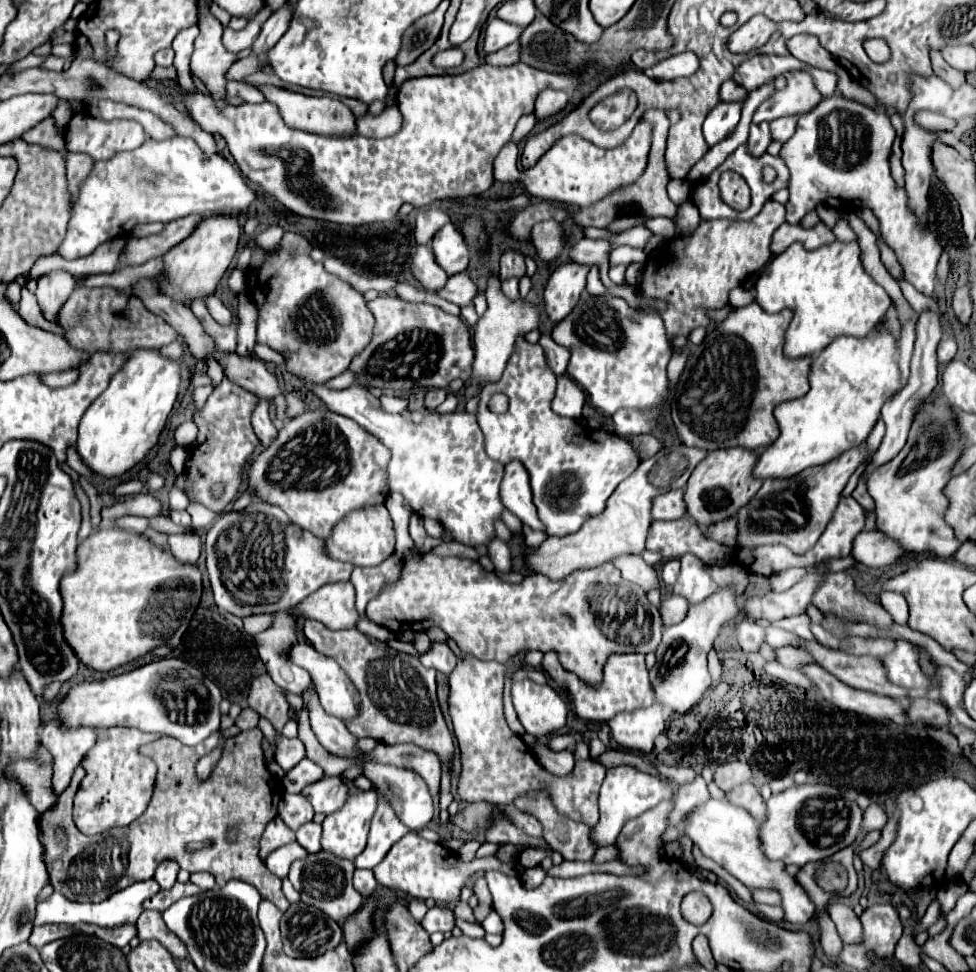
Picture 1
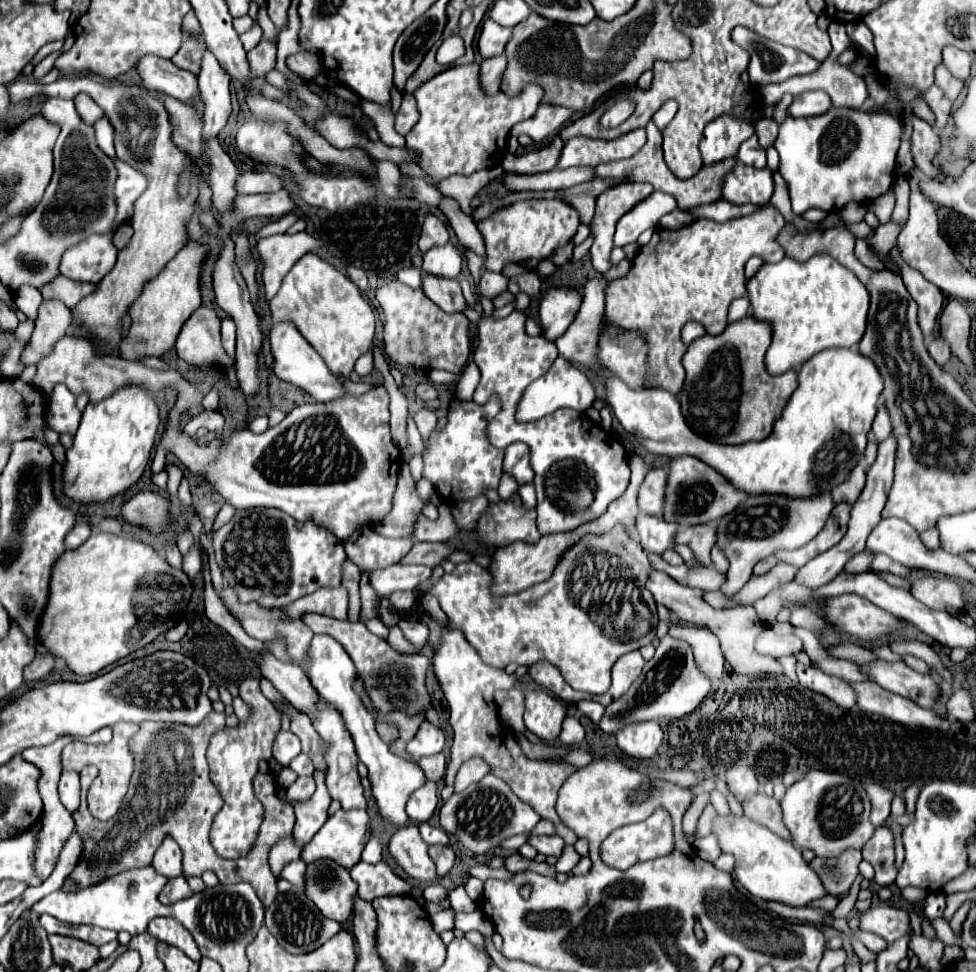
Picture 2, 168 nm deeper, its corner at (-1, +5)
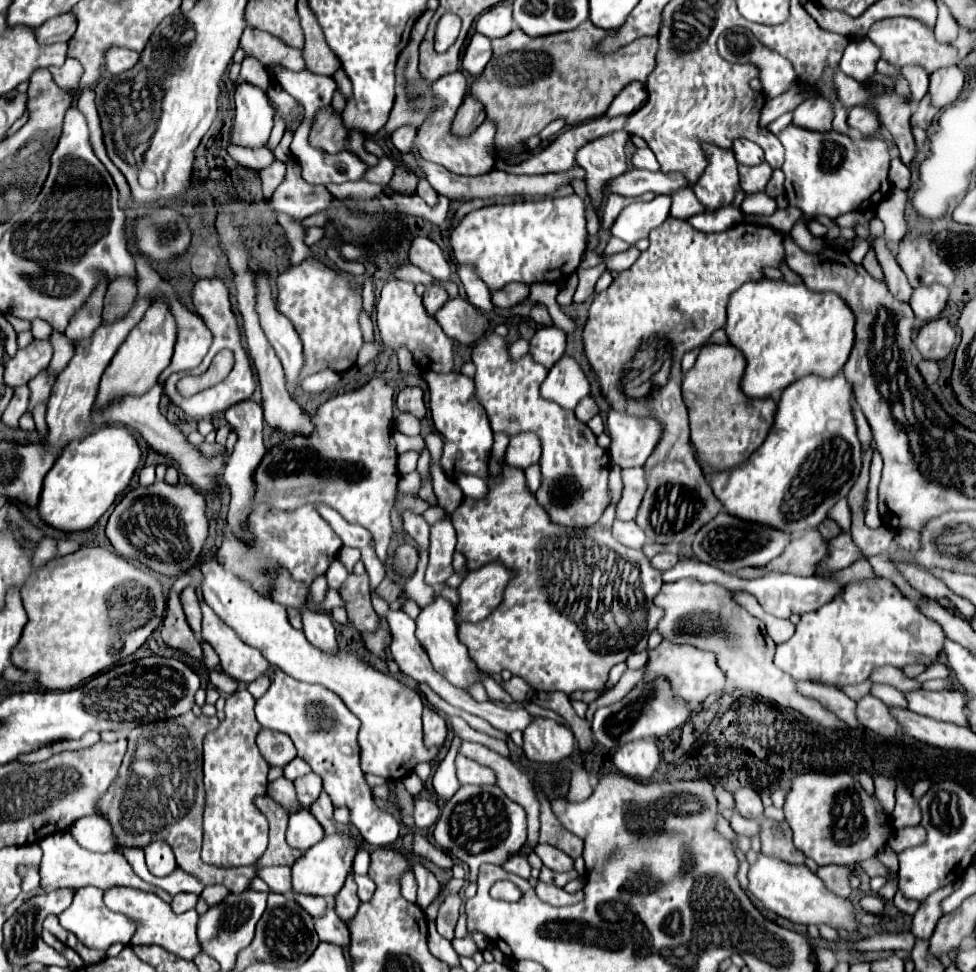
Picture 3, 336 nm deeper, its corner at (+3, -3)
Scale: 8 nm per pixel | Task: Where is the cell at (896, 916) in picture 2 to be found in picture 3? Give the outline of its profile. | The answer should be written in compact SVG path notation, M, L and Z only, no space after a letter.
M954 882L954 884L948 884L944 888L940 888L938 892L930 894L928 896L928 904L920 904L920 908L916 910L914 914L914 920L912 920L912 934L920 940L928 940L936 928L936 922L942 918L942 906L940 902L950 896L956 888L960 886L960 882Z

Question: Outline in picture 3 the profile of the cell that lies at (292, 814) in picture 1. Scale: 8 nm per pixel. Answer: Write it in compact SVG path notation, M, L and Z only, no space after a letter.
M310 772L310 774L302 776L302 778L296 778L294 786L296 786L296 792L298 792L298 800L302 804L306 804L306 806L314 804L318 800L320 792L322 792L322 780L314 772Z

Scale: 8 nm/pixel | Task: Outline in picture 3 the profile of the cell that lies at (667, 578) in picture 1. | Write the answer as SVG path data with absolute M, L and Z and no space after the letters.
M666 550L666 552L658 552L658 554L650 560L650 564L652 564L656 570L660 570L660 572L672 568L676 562L678 562L678 556L676 556L674 552L668 552L668 550Z

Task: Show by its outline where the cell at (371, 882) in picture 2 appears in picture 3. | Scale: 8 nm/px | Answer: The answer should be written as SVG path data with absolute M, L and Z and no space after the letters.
M354 876L354 880L358 884L358 898L362 902L368 902L374 896L374 890L376 890L374 882L370 880L370 876Z

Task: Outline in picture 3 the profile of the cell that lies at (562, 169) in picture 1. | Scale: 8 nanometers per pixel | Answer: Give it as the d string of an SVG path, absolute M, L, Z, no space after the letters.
M650 148L636 150L634 156L632 156L632 162L634 162L636 168L646 168L646 170L652 170L652 172L658 170L658 160L656 160L656 156L652 154Z

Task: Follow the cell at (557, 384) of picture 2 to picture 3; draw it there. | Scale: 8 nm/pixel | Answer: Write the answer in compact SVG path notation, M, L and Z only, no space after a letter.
M562 356L548 372L540 392L544 398L556 400L562 408L576 408L576 404L588 396L590 382L572 356Z

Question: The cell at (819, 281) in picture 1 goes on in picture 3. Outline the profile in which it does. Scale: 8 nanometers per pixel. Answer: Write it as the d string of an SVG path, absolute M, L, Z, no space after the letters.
M774 280L746 282L732 292L724 330L728 342L746 358L740 388L748 398L778 400L786 386L804 376L836 376L844 368L854 344L854 316L840 296L810 292L804 284Z

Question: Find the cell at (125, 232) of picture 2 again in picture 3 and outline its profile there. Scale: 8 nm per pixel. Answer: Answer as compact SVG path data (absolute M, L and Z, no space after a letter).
M120 277L110 283L104 299L102 324L110 324L122 318L131 308L137 292L131 278Z

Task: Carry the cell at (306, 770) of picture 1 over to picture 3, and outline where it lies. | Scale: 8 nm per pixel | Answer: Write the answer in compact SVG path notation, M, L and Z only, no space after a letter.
M294 758L288 766L284 766L284 776L288 780L296 780L296 778L308 774L308 772L310 772L310 766L302 758Z

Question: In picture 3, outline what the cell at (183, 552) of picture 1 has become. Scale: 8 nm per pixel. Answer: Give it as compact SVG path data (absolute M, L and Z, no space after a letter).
M188 586L180 594L180 602L182 602L182 608L184 608L184 614L186 614L190 628L194 632L200 632L200 606L198 606L198 598L196 598L196 592L192 586Z

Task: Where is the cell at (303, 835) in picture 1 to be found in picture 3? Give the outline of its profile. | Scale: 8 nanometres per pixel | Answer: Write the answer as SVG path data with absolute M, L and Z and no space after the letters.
M300 810L290 816L286 840L292 848L306 852L314 844L318 844L322 838L324 838L324 830L308 810Z

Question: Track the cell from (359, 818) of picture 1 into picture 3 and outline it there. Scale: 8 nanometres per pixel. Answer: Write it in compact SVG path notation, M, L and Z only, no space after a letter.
M344 834L324 836L322 842L306 850L302 858L296 860L292 866L292 892L296 894L310 894L310 896L336 896L344 886L346 874L352 870L352 860L356 856L356 848L352 840Z

